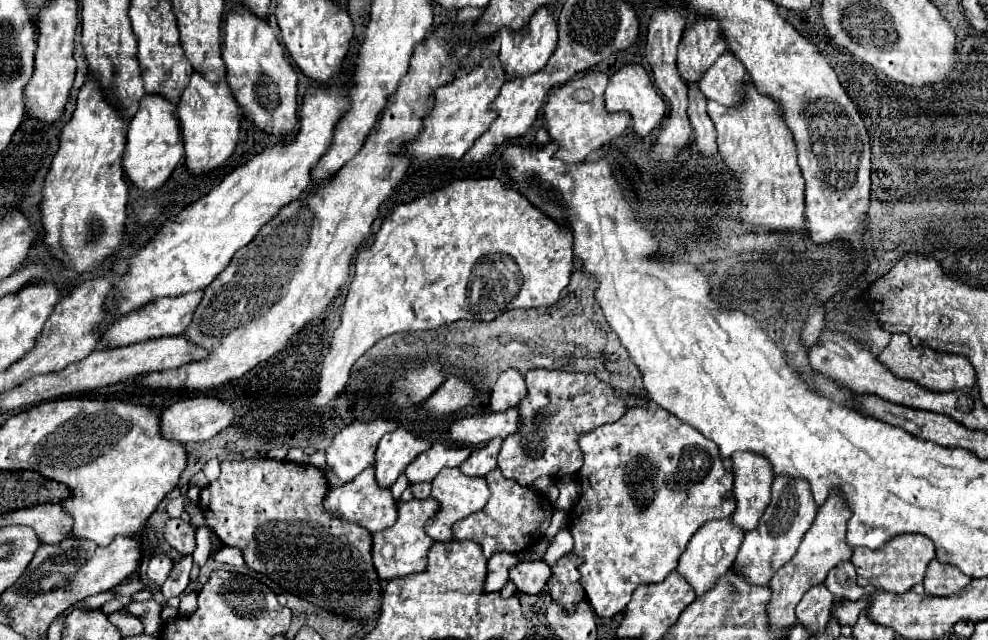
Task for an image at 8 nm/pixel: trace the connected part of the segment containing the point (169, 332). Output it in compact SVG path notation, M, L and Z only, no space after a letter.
M194 291L194 293L180 295L180 297L164 297L164 299L156 299L152 303L146 303L146 307L140 307L140 309L132 311L132 315L124 315L116 323L112 323L112 327L108 327L102 333L100 347L116 349L116 347L132 345L132 343L142 343L148 339L182 335L184 329L188 327L188 323L192 321L192 313L194 313L196 305L200 303L200 299L202 299L202 291Z

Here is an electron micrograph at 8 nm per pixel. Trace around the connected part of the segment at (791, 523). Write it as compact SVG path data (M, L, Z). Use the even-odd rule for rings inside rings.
M774 479L772 501L766 507L758 527L744 535L732 571L742 575L744 581L750 585L756 587L768 585L772 575L794 557L814 517L816 517L816 505L812 503L812 495L808 495L808 483L800 483L800 479Z

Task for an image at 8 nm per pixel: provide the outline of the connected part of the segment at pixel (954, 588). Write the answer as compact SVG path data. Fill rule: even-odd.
M936 559L928 565L924 587L930 595L954 595L960 589L964 589L972 579L968 579L960 569L956 567L944 567L944 563L936 563Z

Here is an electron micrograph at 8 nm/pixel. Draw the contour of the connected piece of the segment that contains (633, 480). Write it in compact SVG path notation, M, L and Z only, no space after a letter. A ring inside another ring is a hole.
M630 407L616 423L612 425L602 425L602 427L596 427L594 431L588 431L584 435L578 437L578 445L584 453L584 463L580 467L580 471L576 473L578 477L578 483L582 487L582 493L580 493L580 499L578 503L572 507L570 511L570 533L574 537L574 549L570 551L570 555L576 555L576 557L582 557L584 563L580 565L580 583L586 591L586 599L590 603L590 607L594 609L596 615L600 617L612 617L616 615L618 611L622 611L630 597L632 597L632 591L642 583L658 583L658 581L664 581L674 569L676 569L676 563L678 563L678 557L684 553L690 537L708 521L712 519L726 519L734 513L734 507L736 507L736 499L734 499L734 493L732 493L732 483L734 483L734 475L732 475L732 461L724 461L720 459L718 455L718 447L706 439L700 431L688 427L686 423L680 423L680 419L676 419L676 415L664 411L664 409L644 409L644 407Z

